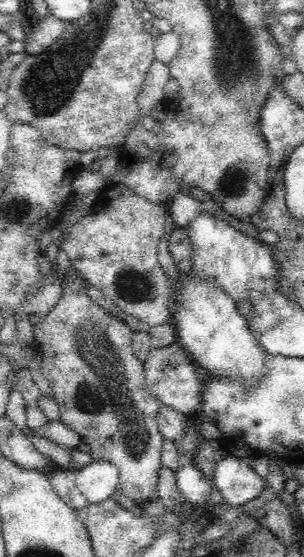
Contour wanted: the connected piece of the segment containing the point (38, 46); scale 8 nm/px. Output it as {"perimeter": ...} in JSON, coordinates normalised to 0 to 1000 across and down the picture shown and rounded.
{"perimeter":[[[178,29],[138,32],[125,43],[112,47],[105,61],[86,65],[79,74],[86,99],[138,97],[161,83],[171,83],[191,68],[204,66],[214,54],[217,38],[194,36]]]}

